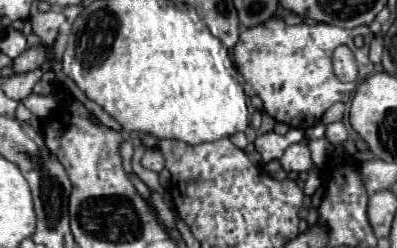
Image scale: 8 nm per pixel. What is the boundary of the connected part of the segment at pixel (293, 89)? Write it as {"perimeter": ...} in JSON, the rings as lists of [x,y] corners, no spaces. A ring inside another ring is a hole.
{"perimeter":[[[272,17],[262,25],[244,29],[232,53],[244,93],[248,97],[260,97],[264,103],[264,111],[276,121],[304,131],[316,125],[326,109],[336,101],[350,101],[356,87],[374,71],[374,65],[368,59],[370,37],[372,33],[364,25],[356,29],[342,29],[326,23],[286,25],[280,17]],[[356,35],[364,37],[364,47],[354,45]],[[338,45],[348,45],[356,55],[360,73],[354,83],[340,83],[332,71],[332,51]]]}

